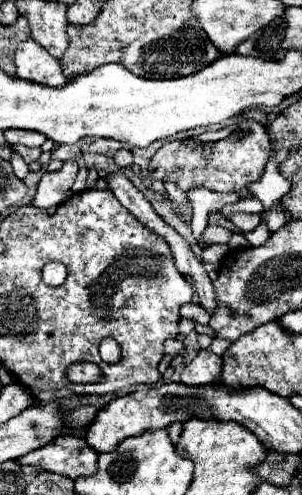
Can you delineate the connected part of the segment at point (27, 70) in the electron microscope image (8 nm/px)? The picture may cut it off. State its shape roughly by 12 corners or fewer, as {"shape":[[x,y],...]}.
{"shape":[[36,41],[16,49],[16,75],[62,87],[62,65]]}

